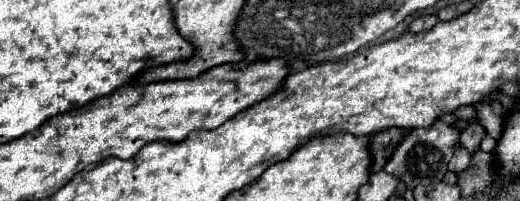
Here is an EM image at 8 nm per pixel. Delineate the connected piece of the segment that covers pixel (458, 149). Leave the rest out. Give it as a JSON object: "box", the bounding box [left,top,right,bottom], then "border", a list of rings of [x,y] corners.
{"box":[448,145,470,173],"border":[[[456,145],[456,147],[454,147],[454,157],[450,159],[448,169],[454,171],[454,173],[458,173],[458,171],[466,169],[468,163],[470,163],[470,153],[466,153],[466,149],[464,149],[462,145]]]}

